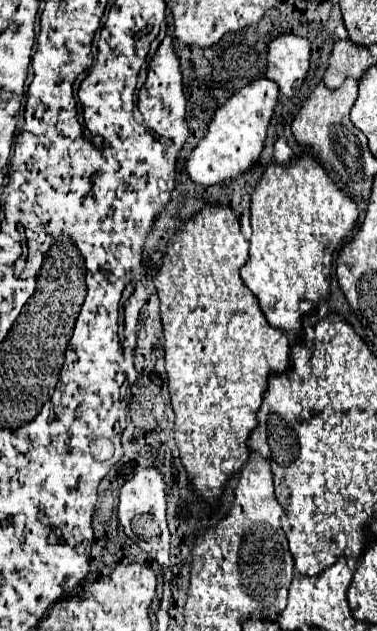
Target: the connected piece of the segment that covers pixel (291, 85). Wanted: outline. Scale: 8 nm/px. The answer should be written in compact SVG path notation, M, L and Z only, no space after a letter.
M283 35L269 43L267 79L279 85L285 97L293 97L311 69L311 43L303 37Z

